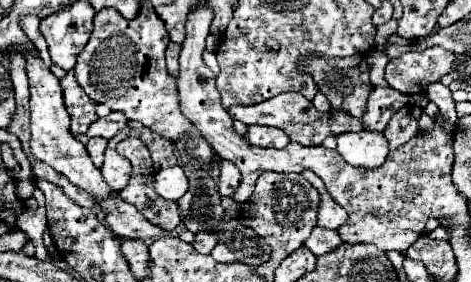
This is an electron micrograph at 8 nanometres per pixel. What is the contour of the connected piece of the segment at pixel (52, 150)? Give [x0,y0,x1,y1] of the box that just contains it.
[16,46,112,206]

